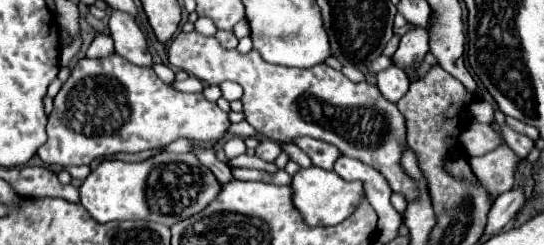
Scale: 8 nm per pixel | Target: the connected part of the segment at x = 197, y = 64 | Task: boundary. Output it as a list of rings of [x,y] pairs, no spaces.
[[[195,31],[181,33],[173,41],[169,49],[169,63],[195,75],[205,85],[221,85],[223,81],[219,79],[239,83],[245,91],[245,119],[265,137],[275,135],[277,143],[289,143],[291,139],[305,135],[327,141],[337,145],[343,155],[359,159],[377,169],[389,181],[391,189],[403,193],[405,199],[413,199],[417,195],[415,183],[399,165],[399,155],[405,145],[403,115],[399,115],[395,103],[387,101],[377,87],[353,83],[341,71],[335,71],[325,63],[309,69],[295,69],[267,63],[255,49],[251,49],[247,55],[237,53],[237,49],[227,51],[215,37],[203,37]]]

